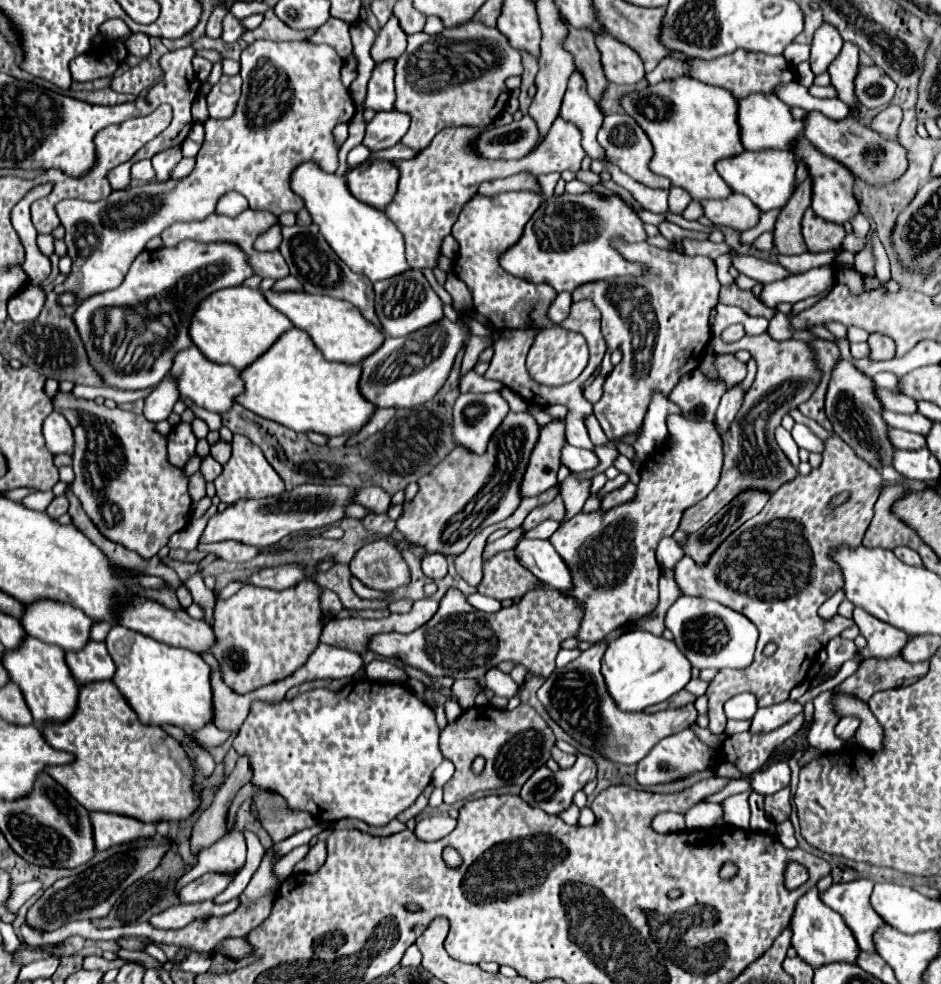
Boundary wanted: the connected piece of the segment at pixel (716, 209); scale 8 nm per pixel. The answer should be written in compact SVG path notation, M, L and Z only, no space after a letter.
M730 194L726 200L702 200L700 204L704 216L716 226L748 230L760 220L760 210L742 194Z

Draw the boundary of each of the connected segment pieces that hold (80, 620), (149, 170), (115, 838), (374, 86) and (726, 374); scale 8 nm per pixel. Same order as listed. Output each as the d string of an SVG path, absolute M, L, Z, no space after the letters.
M42 600L42 604L26 604L26 612L20 616L20 624L28 636L34 636L42 642L56 644L62 650L80 650L86 640L90 640L92 620L80 612L80 608L70 608L70 604L58 604L58 600Z
M140 160L140 162L132 164L132 174L136 174L136 178L142 180L142 182L148 182L148 180L152 180L156 176L150 160Z
M90 812L90 822L96 850L106 850L156 832L154 824L142 824L142 820L134 820L130 816L106 816L106 812Z
M388 60L374 68L372 78L368 82L366 99L360 111L388 112L394 108L394 60Z
M732 354L718 356L716 368L718 368L720 378L726 380L726 386L728 386L728 388L734 386L736 382L742 382L744 376L746 376L746 364L744 364L744 362L738 362Z

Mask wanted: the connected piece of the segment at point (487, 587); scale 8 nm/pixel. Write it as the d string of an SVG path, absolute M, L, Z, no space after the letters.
M506 550L498 552L492 560L484 564L484 578L478 586L478 592L484 596L492 596L496 600L516 600L538 584L538 578L534 578L532 572L518 564L514 550Z

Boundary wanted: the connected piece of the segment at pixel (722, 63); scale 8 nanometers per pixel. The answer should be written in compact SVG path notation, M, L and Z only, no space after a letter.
M736 50L732 54L720 56L716 60L688 60L692 70L690 76L698 78L710 86L720 86L732 92L736 98L744 98L752 92L766 92L770 94L778 84L794 80L794 70L786 62L784 56L770 56L762 52L746 52L746 50Z

